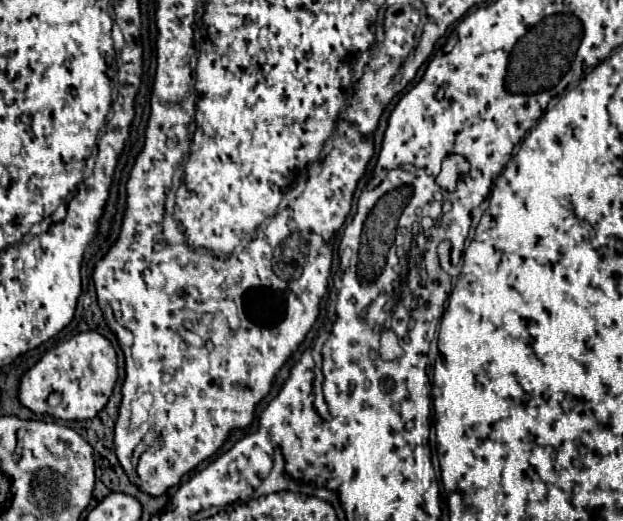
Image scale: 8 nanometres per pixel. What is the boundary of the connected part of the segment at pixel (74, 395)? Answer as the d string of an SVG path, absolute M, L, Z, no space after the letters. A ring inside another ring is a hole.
M86 331L50 349L32 369L28 369L20 379L18 399L26 409L40 415L58 417L64 421L92 419L108 403L116 377L118 377L116 351L112 343L96 331ZM50 393L62 395L60 405L56 407L46 405Z

